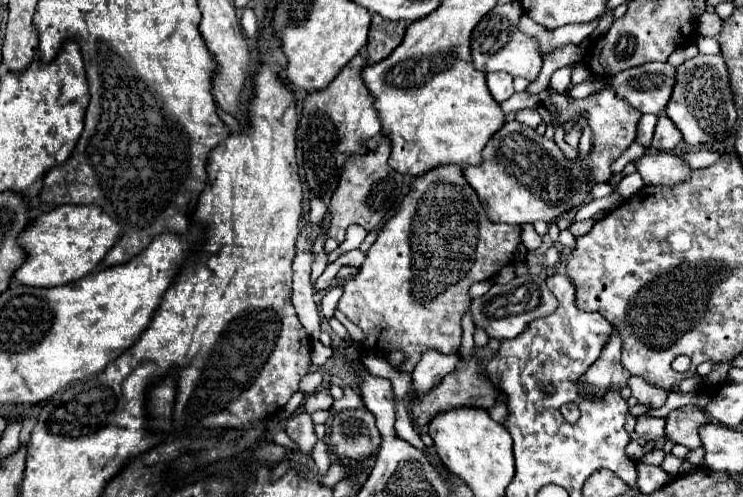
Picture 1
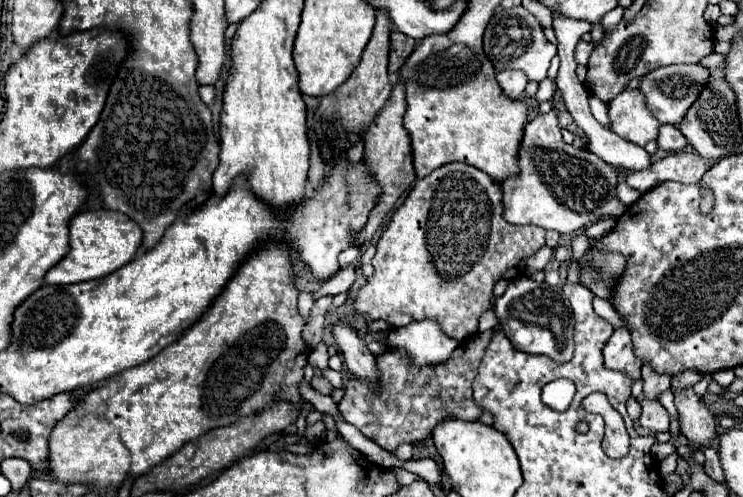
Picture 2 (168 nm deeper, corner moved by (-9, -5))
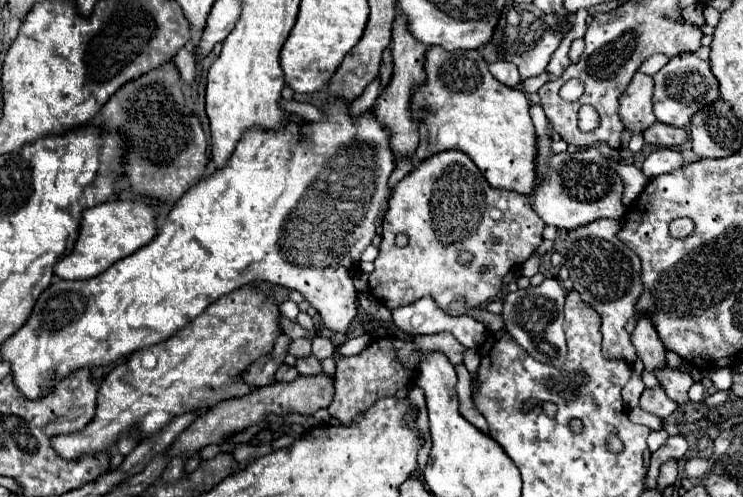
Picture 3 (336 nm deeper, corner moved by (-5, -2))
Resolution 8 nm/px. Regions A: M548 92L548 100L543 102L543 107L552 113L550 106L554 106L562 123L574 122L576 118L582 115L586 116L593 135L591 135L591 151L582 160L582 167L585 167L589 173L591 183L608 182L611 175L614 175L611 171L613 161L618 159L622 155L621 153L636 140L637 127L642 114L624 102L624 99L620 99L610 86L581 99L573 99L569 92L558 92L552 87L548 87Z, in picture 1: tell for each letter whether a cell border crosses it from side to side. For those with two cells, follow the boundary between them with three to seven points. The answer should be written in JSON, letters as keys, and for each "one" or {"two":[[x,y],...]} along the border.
{"A":"one"}

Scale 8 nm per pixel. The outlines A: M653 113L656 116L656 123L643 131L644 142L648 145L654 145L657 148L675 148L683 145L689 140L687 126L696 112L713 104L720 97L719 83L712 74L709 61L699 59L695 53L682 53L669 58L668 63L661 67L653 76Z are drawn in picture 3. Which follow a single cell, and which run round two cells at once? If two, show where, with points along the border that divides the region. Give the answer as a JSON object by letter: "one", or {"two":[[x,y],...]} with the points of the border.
{"A":{"two":[[657,121],[672,124],[686,128]]}}

